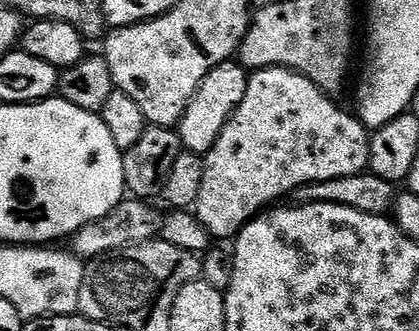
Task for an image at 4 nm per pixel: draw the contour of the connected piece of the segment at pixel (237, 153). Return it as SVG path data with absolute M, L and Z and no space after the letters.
M269 66L250 74L248 92L240 108L224 124L220 140L204 155L204 181L192 212L204 224L211 239L233 239L253 218L273 207L282 197L293 195L302 186L340 176L361 174L370 164L370 135L362 121L349 109L341 110L335 99L297 70Z

